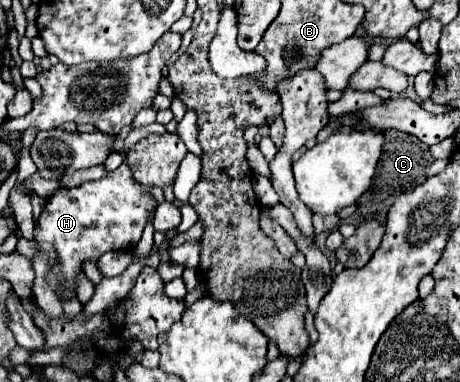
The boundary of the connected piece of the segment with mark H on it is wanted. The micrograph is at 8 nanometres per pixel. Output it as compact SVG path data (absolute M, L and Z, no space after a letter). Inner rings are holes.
M120 165L116 171L108 173L100 181L90 181L72 189L60 187L44 205L40 223L34 231L34 243L18 239L16 251L34 257L36 249L42 249L50 257L48 281L56 287L54 275L62 273L68 281L70 291L76 295L76 277L82 273L84 261L98 261L106 251L122 249L132 251L142 237L142 231L148 223L148 213L156 207L156 199L142 187L136 185L132 171L126 165ZM56 257L62 259L62 265L56 265Z

